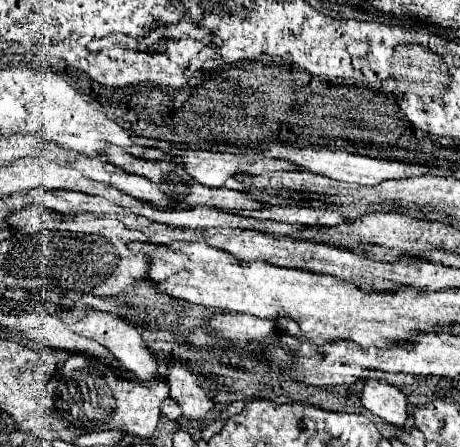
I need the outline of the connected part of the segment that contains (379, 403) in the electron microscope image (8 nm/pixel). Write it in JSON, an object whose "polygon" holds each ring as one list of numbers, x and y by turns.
{"polygon":[[366,378,360,402,366,410,394,426,404,426,404,422,408,420,406,396,396,386,388,384,384,378]]}

